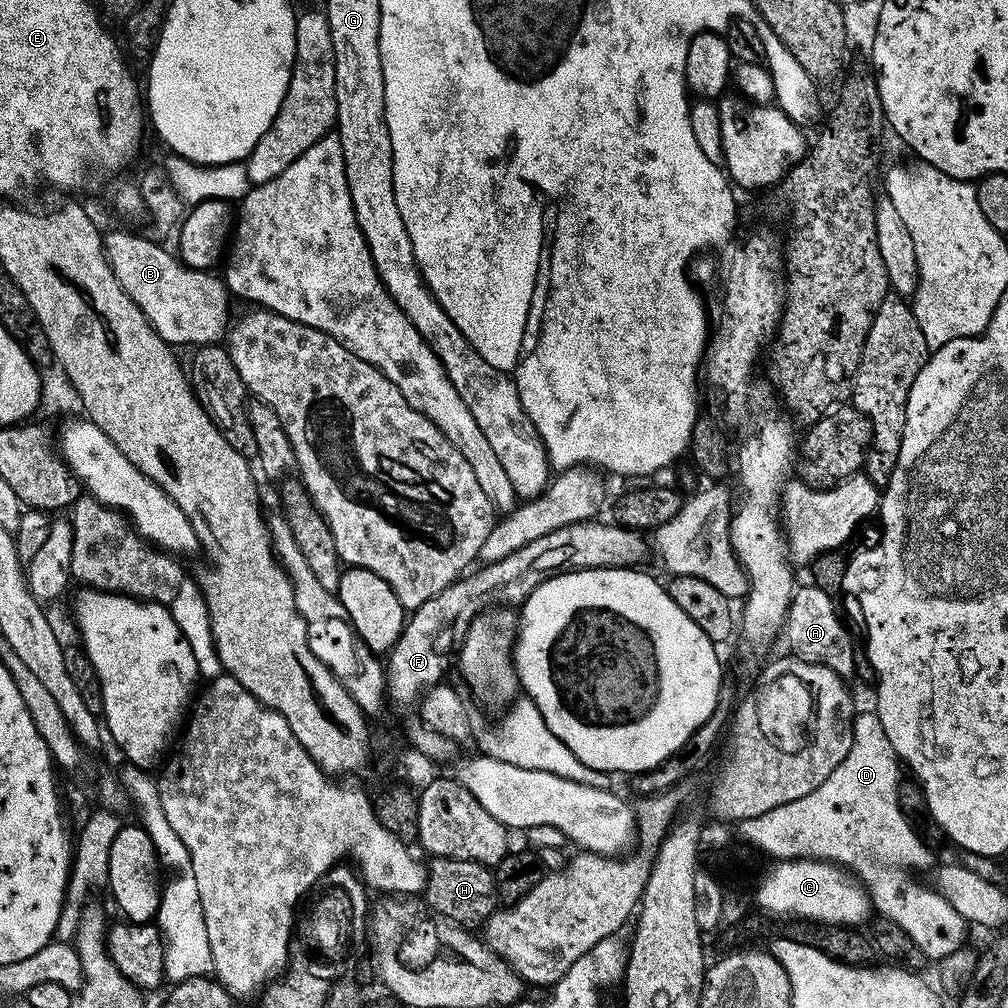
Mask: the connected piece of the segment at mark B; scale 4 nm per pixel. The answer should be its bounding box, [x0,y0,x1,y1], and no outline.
[104,232,230,346]

